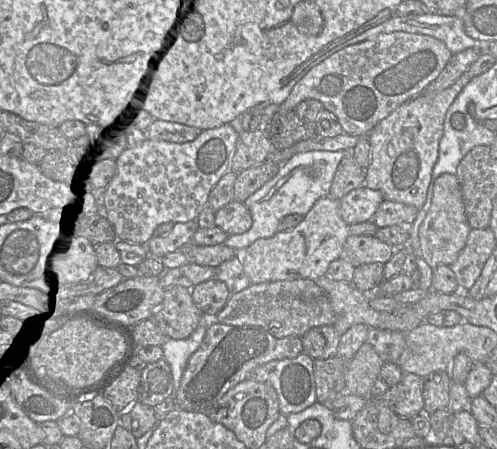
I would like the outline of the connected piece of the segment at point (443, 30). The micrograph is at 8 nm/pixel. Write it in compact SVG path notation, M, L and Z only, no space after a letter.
M428 13L407 16L394 15L390 19L348 40L344 43L344 47L358 44L368 39L374 39L381 33L395 31L432 36L444 42L452 54L472 48L479 43L466 34L460 17L447 16L441 13Z

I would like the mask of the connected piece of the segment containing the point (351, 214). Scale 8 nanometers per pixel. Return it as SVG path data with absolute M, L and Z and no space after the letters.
M366 186L353 189L340 202L340 215L348 225L372 220L384 196L379 190Z

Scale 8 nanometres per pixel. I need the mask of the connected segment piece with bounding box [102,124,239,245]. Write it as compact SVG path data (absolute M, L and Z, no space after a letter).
M224 124L219 127L202 130L199 136L190 142L173 143L161 140L151 140L144 137L144 142L134 149L127 149L121 158L114 164L114 177L109 188L104 192L103 202L105 204L105 217L113 226L118 240L133 244L144 245L152 238L155 229L166 222L186 223L196 220L203 207L207 204L209 194L218 181L231 170L232 157L236 148L236 142L239 134L234 130L231 124Z

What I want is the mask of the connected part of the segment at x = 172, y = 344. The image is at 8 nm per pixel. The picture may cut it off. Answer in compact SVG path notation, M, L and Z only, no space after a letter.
M203 315L196 330L186 339L172 339L161 346L163 350L163 359L168 363L173 375L174 395L179 389L184 370L190 357L201 345L207 328L212 320Z

